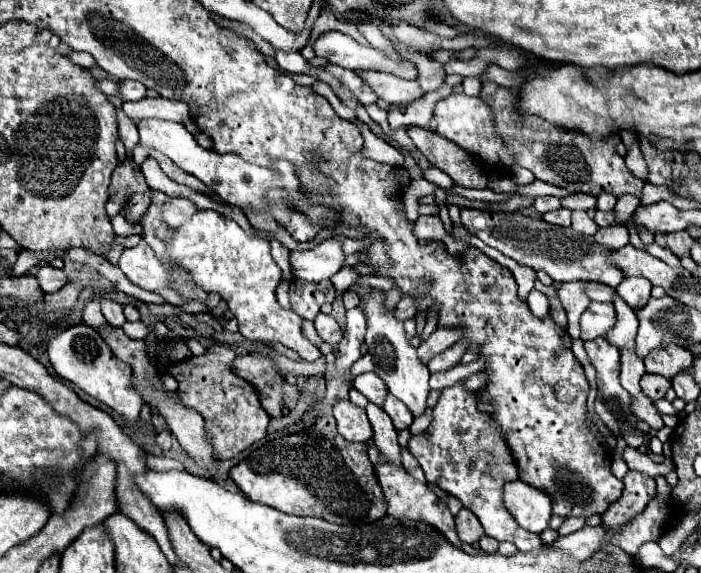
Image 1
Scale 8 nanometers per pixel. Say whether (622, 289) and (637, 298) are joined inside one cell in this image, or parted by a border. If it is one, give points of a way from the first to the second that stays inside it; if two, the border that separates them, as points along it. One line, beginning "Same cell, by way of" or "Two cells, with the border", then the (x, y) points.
Same cell, by way of (630, 295)

